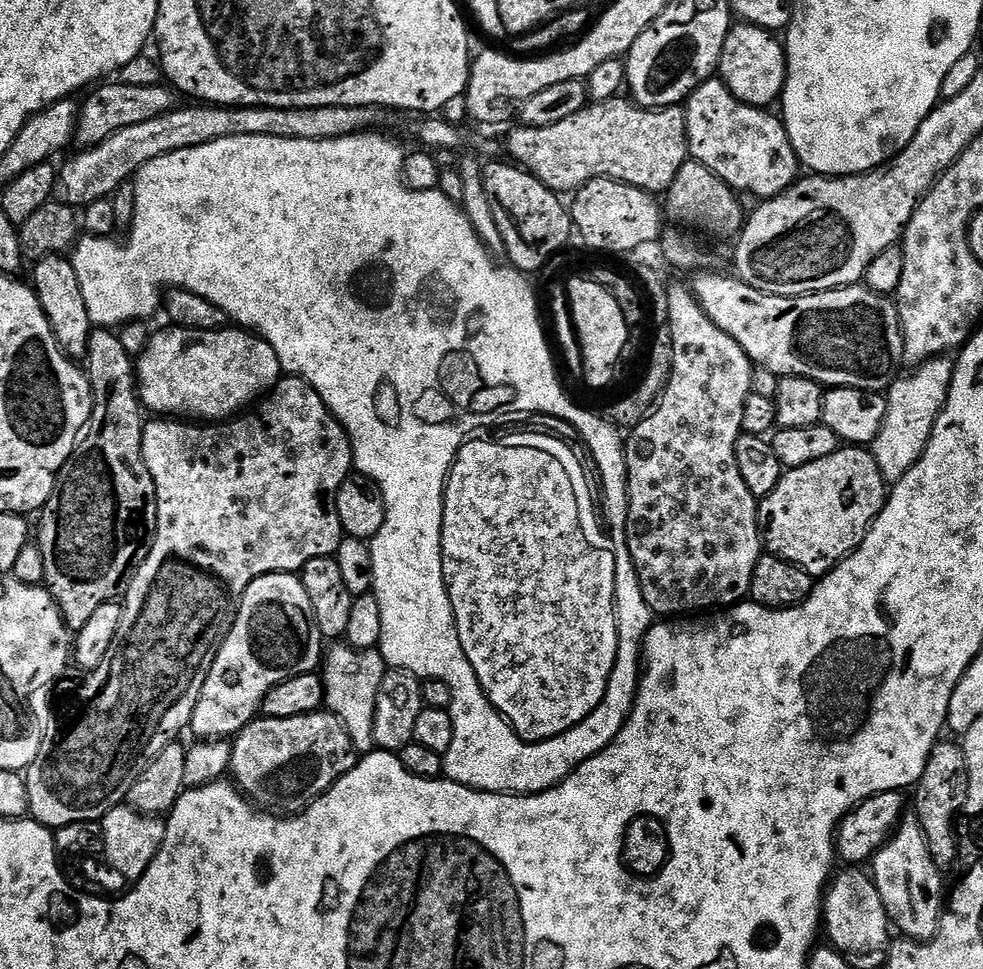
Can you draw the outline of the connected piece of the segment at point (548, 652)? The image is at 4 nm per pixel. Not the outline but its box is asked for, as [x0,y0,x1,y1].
[440,430,618,743]

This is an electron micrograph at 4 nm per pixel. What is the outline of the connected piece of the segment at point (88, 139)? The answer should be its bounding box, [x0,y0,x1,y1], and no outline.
[75,82,174,150]

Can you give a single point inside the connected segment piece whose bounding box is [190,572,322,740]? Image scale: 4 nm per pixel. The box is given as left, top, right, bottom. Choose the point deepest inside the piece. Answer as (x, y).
(275, 637)

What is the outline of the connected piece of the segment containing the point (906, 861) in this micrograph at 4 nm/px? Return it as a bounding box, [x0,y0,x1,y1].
[870,815,946,942]

